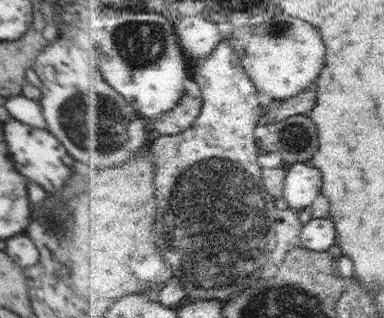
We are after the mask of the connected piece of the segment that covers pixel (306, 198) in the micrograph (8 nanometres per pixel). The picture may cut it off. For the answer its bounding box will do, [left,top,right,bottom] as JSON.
[285,162,324,210]

